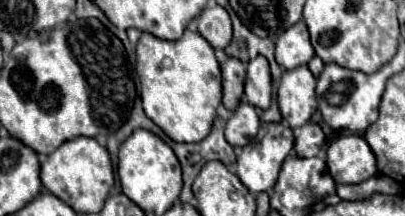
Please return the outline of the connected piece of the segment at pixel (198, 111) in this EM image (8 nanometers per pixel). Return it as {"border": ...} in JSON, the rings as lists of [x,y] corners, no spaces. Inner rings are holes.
{"border":[[[187,29],[177,41],[163,41],[151,33],[141,33],[135,68],[143,109],[167,137],[177,143],[197,143],[209,135],[222,100],[221,69],[213,47],[199,33]]]}

